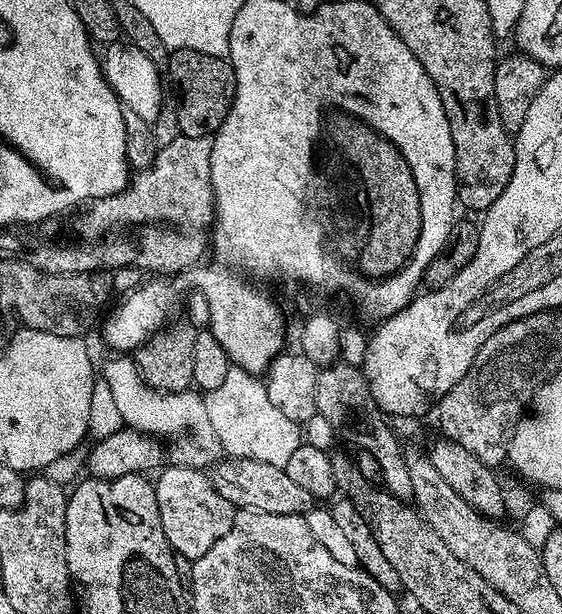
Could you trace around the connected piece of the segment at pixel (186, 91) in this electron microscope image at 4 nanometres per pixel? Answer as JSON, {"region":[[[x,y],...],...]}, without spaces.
{"region":[[[178,48],[168,59],[166,80],[169,85],[172,83],[176,87],[174,103],[181,136],[186,138],[215,136],[222,122],[226,122],[226,114],[230,114],[230,106],[236,97],[236,75],[231,63],[222,56],[211,56],[198,50]]]}

